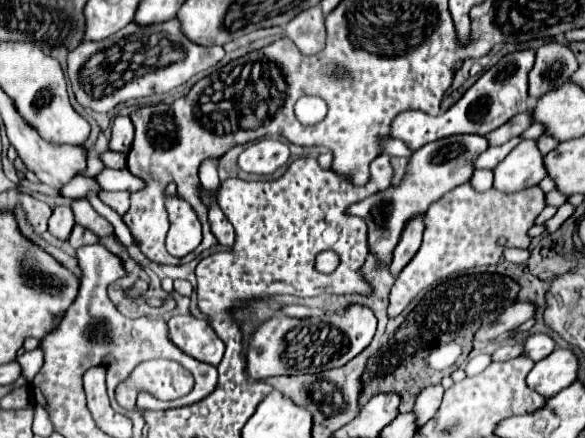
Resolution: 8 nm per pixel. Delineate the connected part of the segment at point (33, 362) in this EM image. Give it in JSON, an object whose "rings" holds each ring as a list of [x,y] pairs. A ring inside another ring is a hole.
{"rings":[[[39,348],[33,352],[25,352],[23,356],[17,356],[17,362],[21,366],[21,376],[31,384],[31,380],[35,378],[39,368],[43,366],[43,352]]]}

